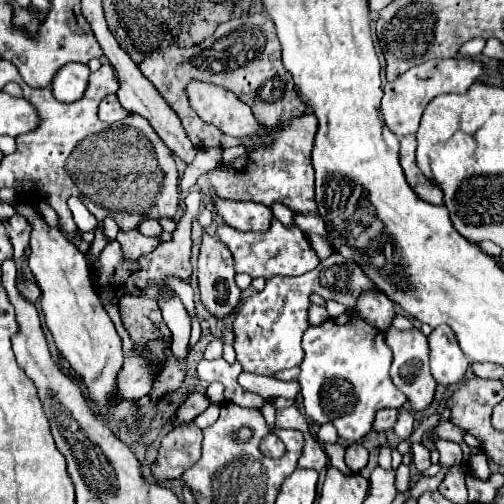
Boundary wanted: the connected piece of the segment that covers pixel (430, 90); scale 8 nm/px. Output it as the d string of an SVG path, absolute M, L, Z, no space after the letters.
M456 57L456 59L432 59L422 65L408 69L404 75L396 77L394 81L386 83L384 97L382 97L382 115L388 129L398 137L414 135L420 123L420 117L430 103L430 99L442 93L466 93L474 83L490 83L488 69L484 63L474 61L470 57Z

